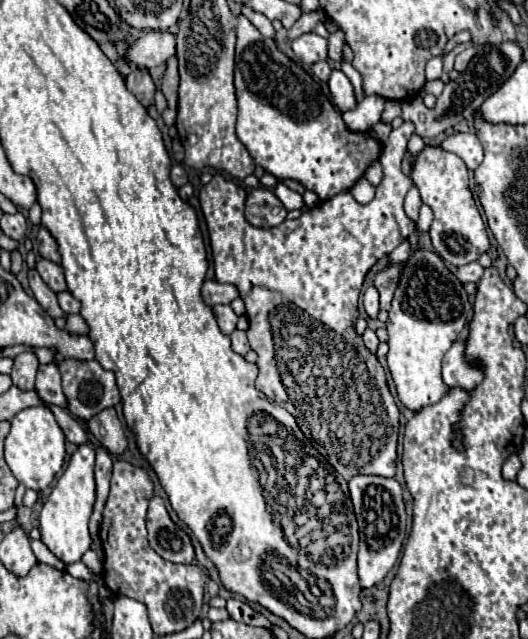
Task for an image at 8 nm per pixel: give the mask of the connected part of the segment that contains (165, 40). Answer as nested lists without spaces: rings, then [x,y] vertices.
[[[148,31],[146,35],[128,43],[128,49],[122,55],[122,59],[132,67],[150,69],[150,67],[166,63],[166,59],[174,53],[176,53],[176,43],[174,43],[172,33],[168,33],[168,31]]]

